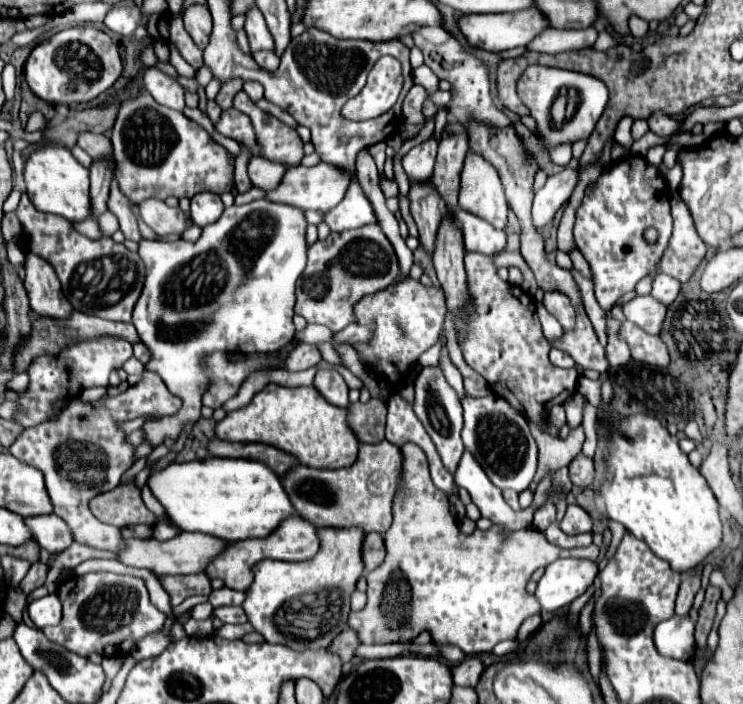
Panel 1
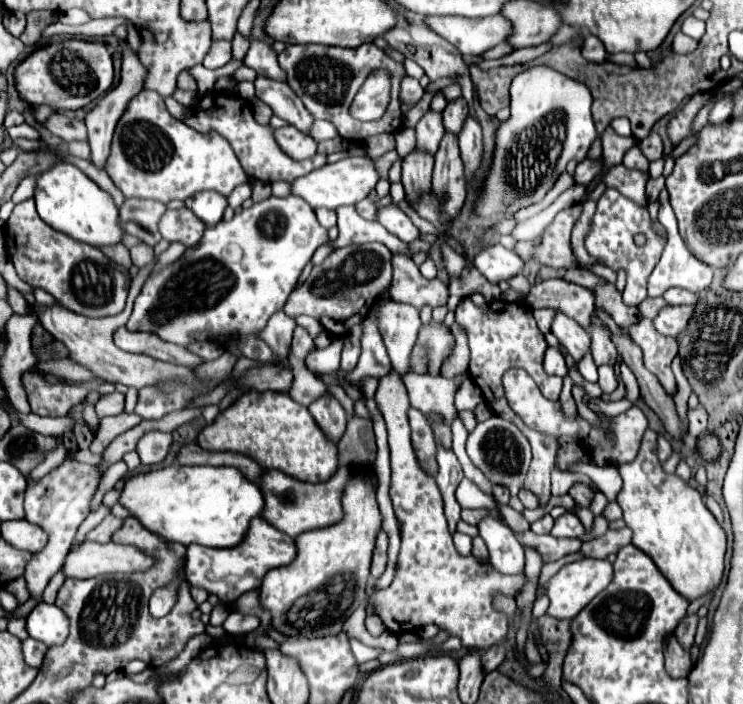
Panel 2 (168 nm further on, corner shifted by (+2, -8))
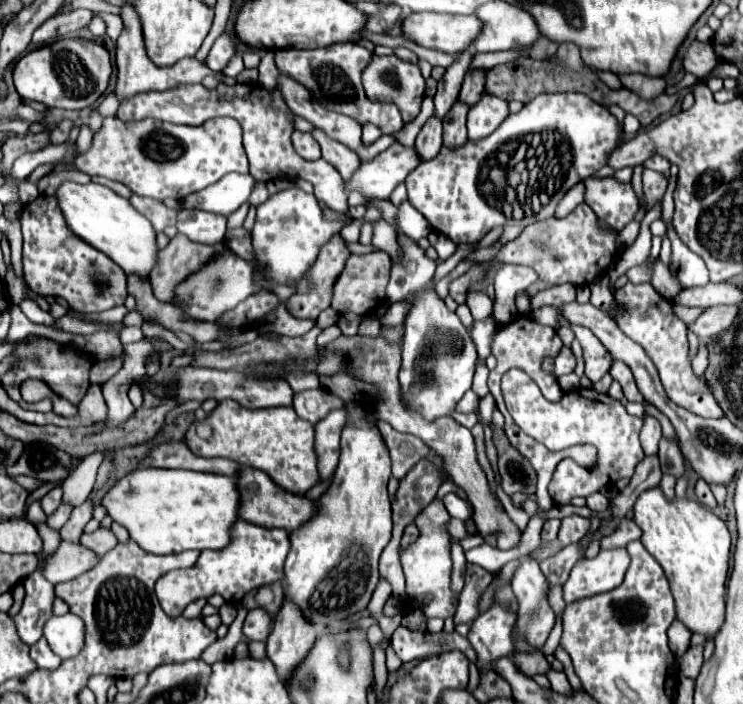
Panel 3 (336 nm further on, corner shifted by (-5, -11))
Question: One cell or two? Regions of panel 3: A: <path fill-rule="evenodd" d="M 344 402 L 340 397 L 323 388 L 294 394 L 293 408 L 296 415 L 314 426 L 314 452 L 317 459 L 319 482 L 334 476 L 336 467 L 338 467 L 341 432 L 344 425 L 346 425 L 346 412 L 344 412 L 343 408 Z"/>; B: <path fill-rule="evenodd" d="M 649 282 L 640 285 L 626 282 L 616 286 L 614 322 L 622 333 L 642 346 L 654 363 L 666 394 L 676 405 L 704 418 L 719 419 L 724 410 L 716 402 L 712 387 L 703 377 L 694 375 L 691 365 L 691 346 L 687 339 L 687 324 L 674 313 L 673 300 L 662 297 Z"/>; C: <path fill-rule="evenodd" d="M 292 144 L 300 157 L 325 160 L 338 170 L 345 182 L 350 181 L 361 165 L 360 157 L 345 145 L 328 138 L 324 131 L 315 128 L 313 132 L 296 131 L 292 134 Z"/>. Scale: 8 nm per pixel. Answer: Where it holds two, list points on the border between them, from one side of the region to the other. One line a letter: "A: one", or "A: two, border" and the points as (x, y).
A: two, border (342, 408), (333, 409), (314, 426)
B: one
C: two, border (312, 132), (311, 135), (320, 147), (321, 159)

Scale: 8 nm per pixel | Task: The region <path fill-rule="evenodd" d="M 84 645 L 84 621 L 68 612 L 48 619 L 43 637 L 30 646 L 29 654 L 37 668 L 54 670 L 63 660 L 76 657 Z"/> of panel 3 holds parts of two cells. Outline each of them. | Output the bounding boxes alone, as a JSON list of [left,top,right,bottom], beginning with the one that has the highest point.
[[43,612,85,659],[29,637,63,670]]

